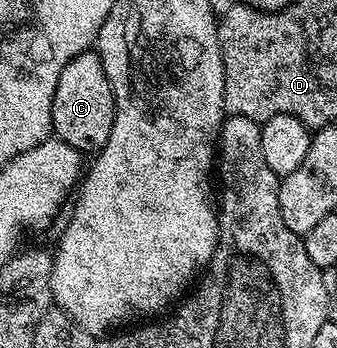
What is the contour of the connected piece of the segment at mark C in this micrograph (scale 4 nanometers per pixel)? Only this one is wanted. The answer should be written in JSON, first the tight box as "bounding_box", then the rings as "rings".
{"bounding_box":[51,50,116,154],"rings":[[[96,50],[79,54],[71,62],[67,62],[67,66],[63,66],[51,106],[56,139],[67,142],[67,146],[79,153],[96,154],[101,151],[107,138],[111,138],[113,114],[116,110],[111,82],[103,70],[101,56]]]}

